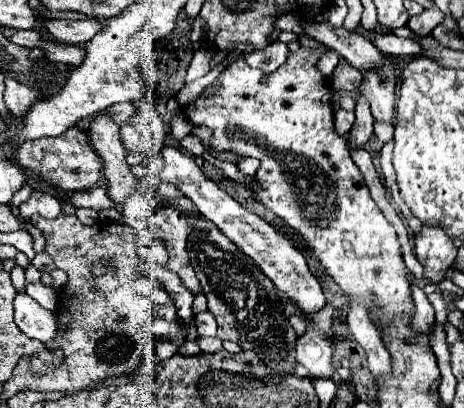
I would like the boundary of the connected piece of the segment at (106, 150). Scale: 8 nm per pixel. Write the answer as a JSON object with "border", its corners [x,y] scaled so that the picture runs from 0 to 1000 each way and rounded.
{"border":[[[216,282],[194,301],[194,346],[203,370],[224,395],[220,424],[228,434],[233,483],[250,498],[250,512],[263,517],[263,498],[302,458],[302,444],[284,429],[280,404],[272,400],[259,311],[228,282]]]}

